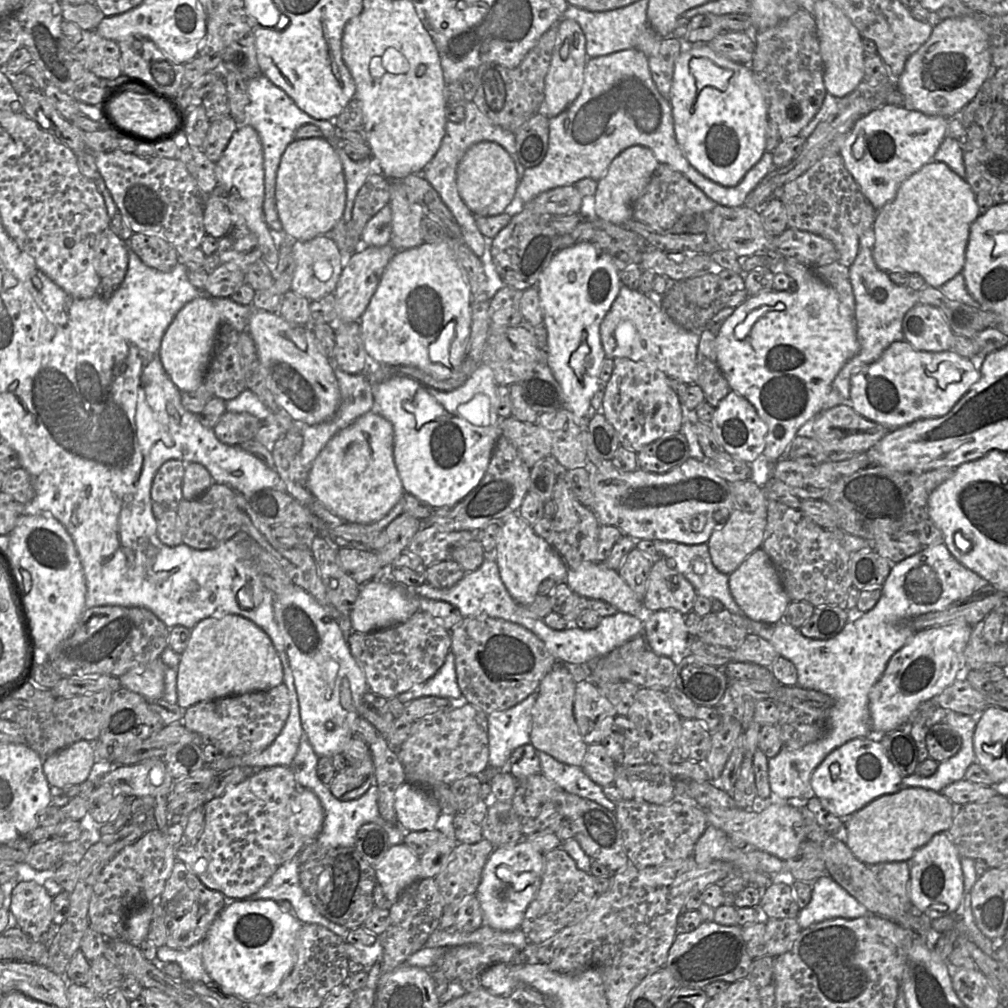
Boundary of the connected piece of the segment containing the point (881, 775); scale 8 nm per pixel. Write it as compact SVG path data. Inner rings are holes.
M860 737L830 752L811 774L810 784L825 811L846 819L878 797L903 789L902 778L878 738Z

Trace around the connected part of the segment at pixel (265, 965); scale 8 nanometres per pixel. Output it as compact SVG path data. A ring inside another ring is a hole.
M239 899L231 901L217 915L211 924L203 945L203 966L212 982L226 994L243 999L256 996L272 996L296 962L295 938L302 923L294 916L283 912L271 899Z

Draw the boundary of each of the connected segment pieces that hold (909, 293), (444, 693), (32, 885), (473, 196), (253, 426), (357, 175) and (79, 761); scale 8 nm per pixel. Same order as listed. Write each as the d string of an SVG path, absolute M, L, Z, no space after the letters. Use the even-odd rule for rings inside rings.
M861 246L854 262L848 269L854 294L854 321L860 349L853 358L845 363L832 382L832 387L839 393L842 404L848 403L852 375L877 361L893 342L904 341L903 318L917 304L917 291L913 291L907 286L894 284L889 279L888 272L877 267L871 248Z
M451 651L447 654L444 664L434 676L399 694L397 699L405 705L412 700L427 696L448 698L453 702L463 701L462 692L457 681L455 657Z
M18 881L10 896L10 912L19 928L40 939L53 923L53 897L37 881Z
M479 142L464 154L456 170L460 197L476 217L504 213L516 194L519 177L509 153L498 143Z
M225 412L213 427L213 431L223 444L240 446L244 442L254 440L262 422L247 412Z
M343 147L334 149L341 160L346 183L346 204L342 219L349 223L352 219L355 198L368 176L371 175L371 157L353 161L346 155Z
M81 740L43 759L43 772L50 786L80 785L89 778L96 761L94 742Z

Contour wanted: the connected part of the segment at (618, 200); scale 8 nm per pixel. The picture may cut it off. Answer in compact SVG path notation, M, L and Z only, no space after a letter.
M633 145L623 150L613 159L607 174L598 181L594 194L594 215L615 225L622 225L632 219L633 205L647 187L658 164L648 147Z

